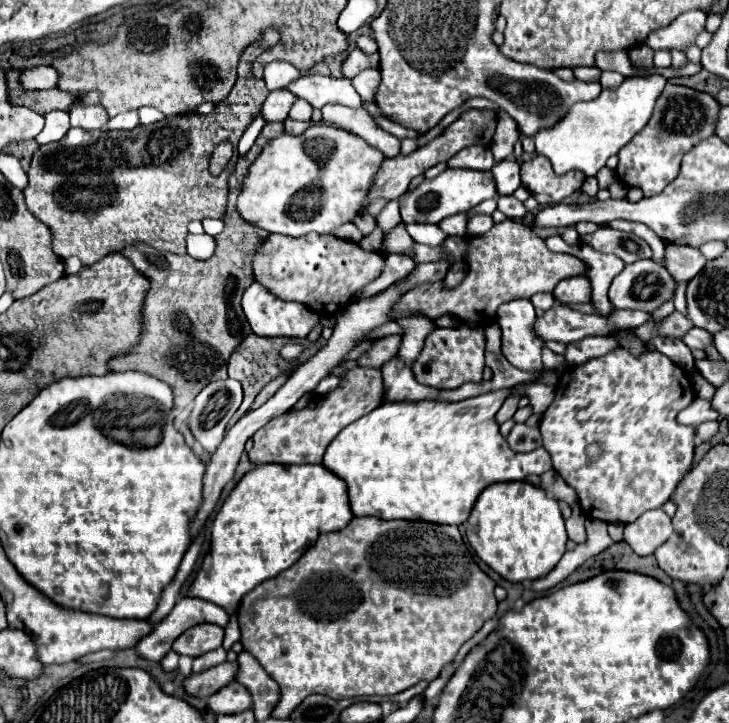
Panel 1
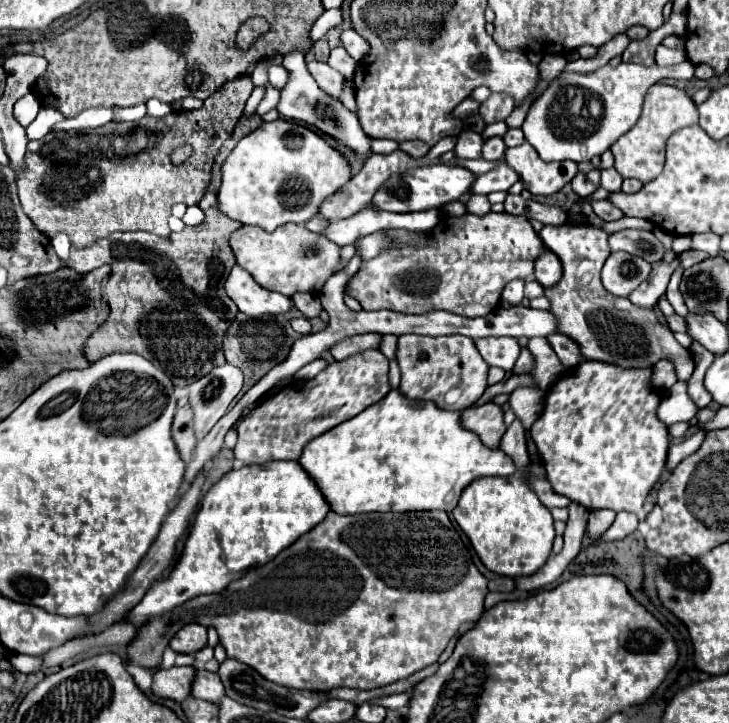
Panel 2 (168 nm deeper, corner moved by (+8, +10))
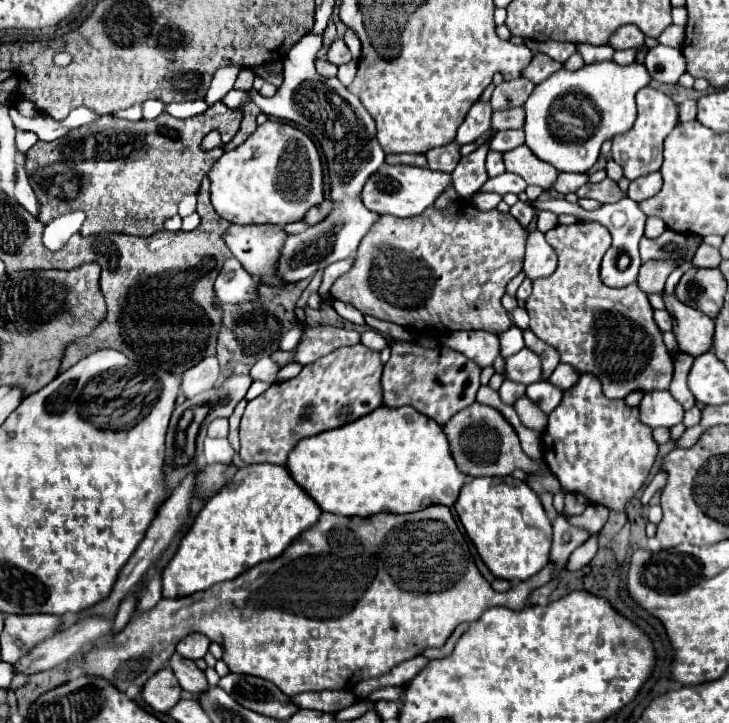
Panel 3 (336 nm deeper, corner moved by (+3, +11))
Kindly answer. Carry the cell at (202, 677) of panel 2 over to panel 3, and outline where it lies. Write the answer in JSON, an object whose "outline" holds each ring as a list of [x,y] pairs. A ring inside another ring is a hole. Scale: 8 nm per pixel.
{"outline":[[[174,653],[174,657],[170,659],[170,667],[184,691],[188,691],[192,695],[202,695],[208,689],[204,671],[198,669],[192,659],[184,659],[178,653]]]}

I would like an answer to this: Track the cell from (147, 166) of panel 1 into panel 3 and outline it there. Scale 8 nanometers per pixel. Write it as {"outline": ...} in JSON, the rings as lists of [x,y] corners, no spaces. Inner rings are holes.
{"outline":[[[222,101],[214,103],[204,113],[188,117],[188,119],[176,119],[166,113],[162,113],[160,117],[156,117],[152,121],[142,119],[140,125],[144,125],[144,129],[140,129],[140,133],[144,133],[144,145],[140,145],[140,149],[136,149],[136,153],[132,153],[132,157],[96,157],[96,153],[84,153],[84,149],[80,149],[80,137],[66,135],[64,141],[60,141],[60,139],[50,141],[50,143],[38,141],[28,151],[28,163],[26,163],[26,167],[30,171],[30,185],[40,203],[38,221],[42,221],[46,225],[52,219],[66,215],[70,211],[84,211],[86,221],[80,229],[82,237],[90,237],[90,235],[96,235],[102,231],[142,235],[142,237],[152,235],[152,233],[164,229],[164,221],[178,213],[178,203],[184,195],[196,195],[200,191],[202,179],[212,169],[214,161],[224,153],[222,149],[200,151],[200,141],[204,139],[204,135],[218,129],[222,133],[222,143],[228,143],[236,135],[240,121],[242,121],[240,109],[230,109],[230,107],[222,105]]]}

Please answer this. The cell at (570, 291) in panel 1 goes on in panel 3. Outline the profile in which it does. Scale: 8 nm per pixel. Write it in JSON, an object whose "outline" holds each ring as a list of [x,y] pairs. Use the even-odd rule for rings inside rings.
{"outline":[[[532,221],[532,225],[528,225],[528,229],[530,229],[530,237],[528,237],[528,249],[526,249],[526,257],[524,257],[524,273],[530,279],[550,277],[558,265],[556,253],[544,239],[544,233],[540,233],[536,229],[534,221]]]}

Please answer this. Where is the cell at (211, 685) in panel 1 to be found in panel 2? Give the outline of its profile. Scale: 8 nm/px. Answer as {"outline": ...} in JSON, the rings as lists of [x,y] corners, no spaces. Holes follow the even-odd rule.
{"outline":[[[181,666],[181,668],[169,668],[163,670],[159,668],[153,674],[153,686],[151,692],[157,698],[169,698],[175,702],[181,702],[191,694],[191,684],[195,678],[195,668],[193,666]]]}

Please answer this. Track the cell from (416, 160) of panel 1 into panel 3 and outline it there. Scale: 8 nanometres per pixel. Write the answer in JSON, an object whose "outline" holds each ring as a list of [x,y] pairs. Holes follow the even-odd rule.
{"outline":[[[326,199],[324,203],[320,203],[320,205],[316,205],[316,207],[312,207],[310,209],[310,213],[306,213],[306,217],[304,217],[304,221],[308,223],[308,225],[316,225],[316,223],[320,223],[320,221],[324,221],[328,215],[330,215],[330,211],[332,211],[332,207],[334,207],[334,203],[330,201],[330,199]]]}

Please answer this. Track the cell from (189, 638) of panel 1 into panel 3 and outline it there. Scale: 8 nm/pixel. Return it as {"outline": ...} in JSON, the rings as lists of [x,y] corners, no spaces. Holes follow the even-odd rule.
{"outline":[[[192,633],[176,645],[176,651],[186,659],[200,659],[208,653],[208,645],[210,645],[208,637],[204,637],[202,633]]]}

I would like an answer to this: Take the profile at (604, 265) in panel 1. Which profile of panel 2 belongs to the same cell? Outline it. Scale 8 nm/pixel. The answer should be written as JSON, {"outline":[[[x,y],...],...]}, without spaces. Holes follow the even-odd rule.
{"outline":[[[567,222],[561,226],[543,226],[539,232],[543,244],[555,252],[563,264],[561,280],[543,290],[549,298],[549,312],[557,318],[557,332],[573,338],[579,346],[583,360],[613,362],[623,368],[651,368],[661,358],[667,358],[675,366],[677,380],[687,380],[693,372],[693,358],[673,338],[673,332],[663,326],[653,308],[639,308],[629,298],[615,298],[603,290],[599,270],[609,256],[609,234],[595,224]]]}

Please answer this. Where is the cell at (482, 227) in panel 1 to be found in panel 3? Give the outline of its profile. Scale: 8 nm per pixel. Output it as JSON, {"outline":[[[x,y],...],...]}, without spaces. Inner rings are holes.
{"outline":[[[478,193],[472,197],[472,205],[478,207],[480,211],[492,211],[500,201],[502,197],[498,193]]]}

